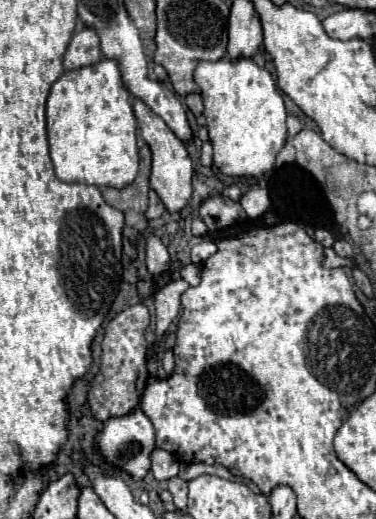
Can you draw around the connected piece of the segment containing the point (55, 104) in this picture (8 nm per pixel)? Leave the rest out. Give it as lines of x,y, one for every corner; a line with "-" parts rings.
102,58
98,64
64,72
50,88
46,102
46,128
50,142
50,158
56,176
62,182
80,182
94,186
124,188
138,174
138,146
136,146
136,116
132,98
122,82
122,72
116,60

